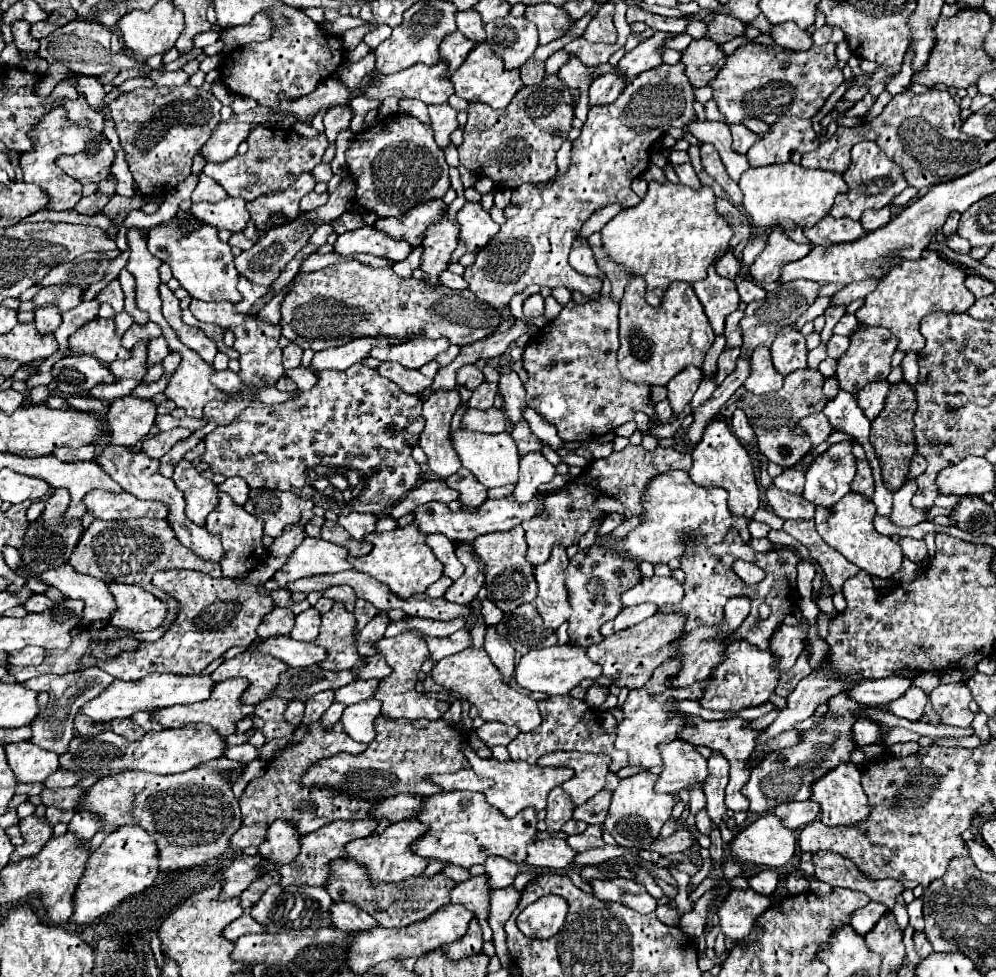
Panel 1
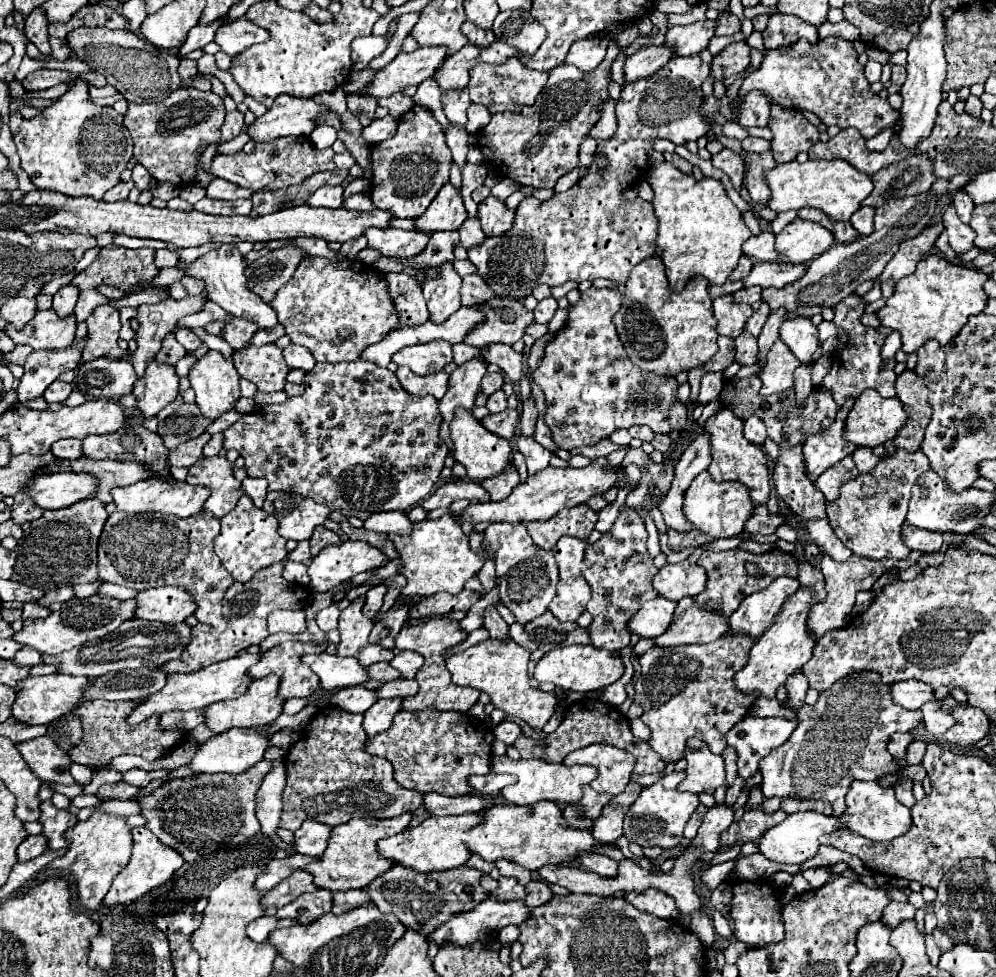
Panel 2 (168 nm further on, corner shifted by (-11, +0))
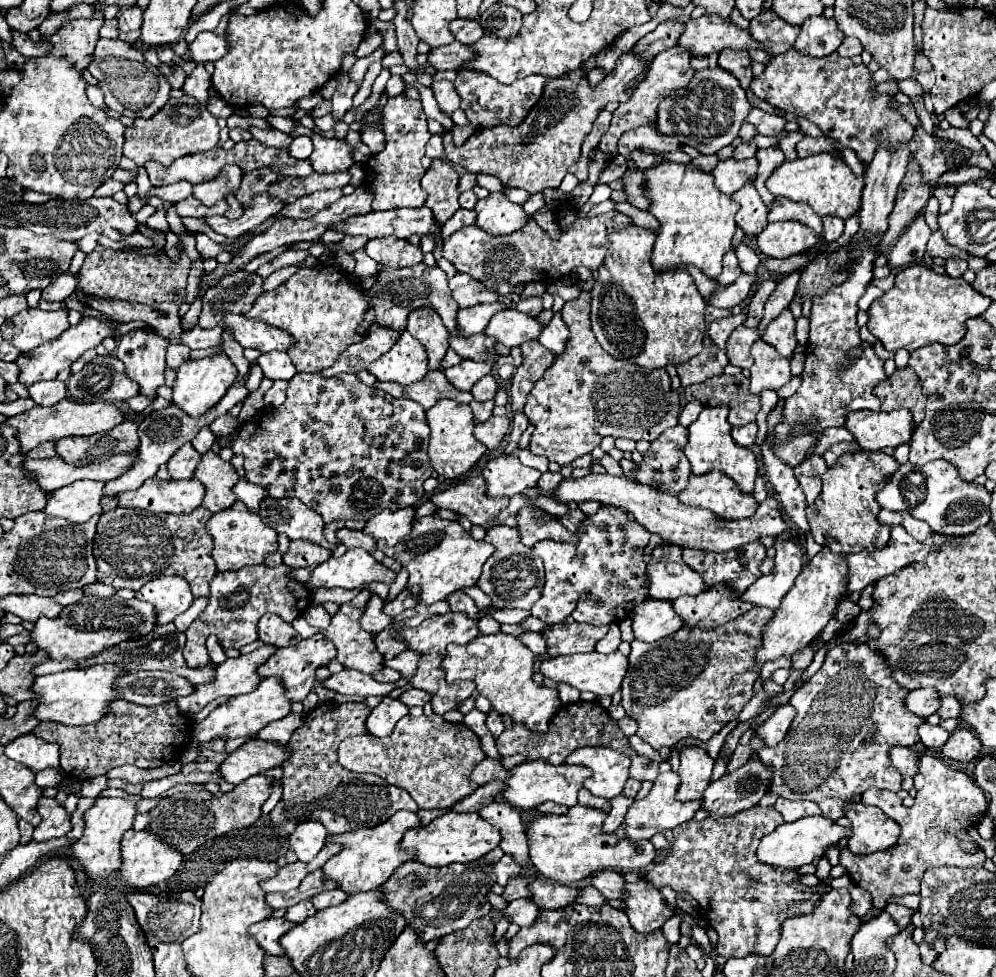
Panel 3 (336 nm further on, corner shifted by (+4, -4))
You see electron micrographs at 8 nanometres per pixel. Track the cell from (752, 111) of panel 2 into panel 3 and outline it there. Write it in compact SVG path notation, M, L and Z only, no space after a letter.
M707 67L695 71L693 81L689 81L689 89L681 89L681 93L673 93L673 97L665 97L661 101L661 105L657 107L655 129L661 135L675 137L679 143L695 147L701 155L711 155L735 141L749 109L751 103L747 101L737 77L721 67Z

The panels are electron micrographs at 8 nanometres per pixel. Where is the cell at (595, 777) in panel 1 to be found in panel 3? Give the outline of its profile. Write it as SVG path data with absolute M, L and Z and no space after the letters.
M609 747L575 749L567 757L567 763L579 763L593 771L593 775L585 779L585 787L597 797L613 799L621 795L625 781L629 779L629 757Z

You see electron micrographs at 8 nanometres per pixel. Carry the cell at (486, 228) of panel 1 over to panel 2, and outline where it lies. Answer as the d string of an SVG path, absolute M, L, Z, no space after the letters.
M486 197L478 205L478 219L482 223L484 235L494 237L494 235L504 235L506 231L512 229L514 213L506 209L504 201L500 201L496 197Z

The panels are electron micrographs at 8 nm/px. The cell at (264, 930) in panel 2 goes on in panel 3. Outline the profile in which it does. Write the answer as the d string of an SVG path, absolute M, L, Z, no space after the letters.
M263 919L255 925L249 927L249 933L257 939L257 943L267 951L267 955L285 955L279 939L285 935L289 929L293 929L293 923L287 919Z

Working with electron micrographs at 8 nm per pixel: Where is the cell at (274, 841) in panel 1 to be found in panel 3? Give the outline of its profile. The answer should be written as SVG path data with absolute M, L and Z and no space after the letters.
M303 821L291 835L291 849L297 853L299 861L309 863L325 845L325 839L327 829L319 821Z

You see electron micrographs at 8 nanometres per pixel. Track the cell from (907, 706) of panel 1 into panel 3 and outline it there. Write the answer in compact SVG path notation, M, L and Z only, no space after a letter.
M923 723L919 727L919 737L921 737L921 743L929 749L941 749L941 745L945 745L949 733L939 727L939 725L929 725L929 723Z

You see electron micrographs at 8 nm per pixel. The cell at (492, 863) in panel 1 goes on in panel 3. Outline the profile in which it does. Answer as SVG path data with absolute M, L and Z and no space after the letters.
M503 855L501 861L497 861L497 863L493 865L493 871L495 871L495 875L497 875L497 883L505 887L511 877L517 877L517 875L521 873L521 865L517 865L517 861L513 861L513 857Z

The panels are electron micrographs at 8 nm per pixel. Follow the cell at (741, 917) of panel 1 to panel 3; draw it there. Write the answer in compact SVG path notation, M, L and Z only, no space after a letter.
M753 807L741 813L735 813L731 817L719 817L719 819L705 819L705 821L687 821L677 825L677 829L673 829L673 845L671 845L671 853L659 863L655 865L651 871L647 871L645 879L661 889L661 887L671 887L677 893L689 893L693 891L693 897L697 903L701 905L701 913L707 919L709 927L713 927L719 935L715 951L721 957L745 957L751 953L757 955L769 955L773 953L779 935L781 935L781 925L783 921L787 921L789 917L799 917L805 913L813 913L813 909L817 907L817 901L821 899L817 891L813 891L811 887L799 883L799 871L795 869L773 869L771 865L763 865L761 861L757 861L755 851L757 845L761 841L761 837L769 835L773 829L777 829L783 823L783 817L777 813L775 807Z

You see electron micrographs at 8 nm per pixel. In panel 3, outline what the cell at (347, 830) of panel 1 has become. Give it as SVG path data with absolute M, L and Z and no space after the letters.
M397 811L389 821L373 827L373 829L355 829L349 831L345 835L337 835L337 837L329 837L327 843L341 843L343 851L335 857L331 857L325 867L325 879L333 879L339 883L339 889L343 889L345 893L359 893L359 891L373 891L377 887L381 887L393 873L395 869L405 863L405 861L413 861L413 849L401 849L401 837L403 833L407 833L409 829L421 825L419 817L411 811Z

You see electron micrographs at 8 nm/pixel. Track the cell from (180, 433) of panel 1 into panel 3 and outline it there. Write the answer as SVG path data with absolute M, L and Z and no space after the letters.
M185 443L167 463L169 475L173 479L191 479L195 473L195 467L199 465L201 455L193 449L191 443Z

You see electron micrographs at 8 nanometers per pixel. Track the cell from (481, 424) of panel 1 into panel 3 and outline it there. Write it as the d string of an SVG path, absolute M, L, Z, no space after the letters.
M493 415L487 421L477 423L473 433L475 433L475 439L479 443L483 443L487 449L495 449L501 443L501 439L507 435L509 425L511 425L511 421L507 415L503 415L503 417Z

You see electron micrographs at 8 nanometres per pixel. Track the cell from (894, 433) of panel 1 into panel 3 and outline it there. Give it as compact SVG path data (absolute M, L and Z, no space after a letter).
M911 367L897 369L891 377L881 381L875 387L875 395L881 401L881 407L907 407L919 425L925 417L925 397L921 393L919 377Z

